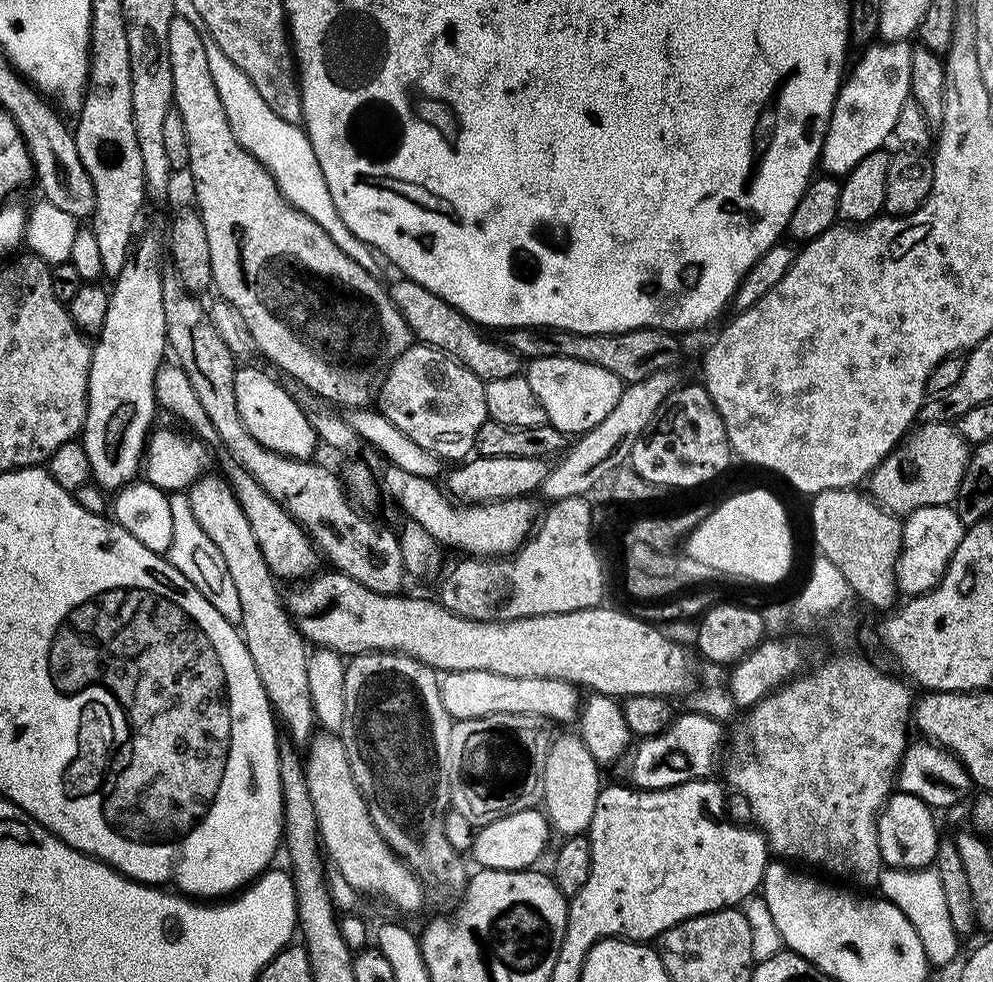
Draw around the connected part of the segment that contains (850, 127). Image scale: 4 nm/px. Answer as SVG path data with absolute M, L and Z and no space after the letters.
M893 40L891 42L873 42L863 49L860 61L851 65L846 79L841 83L840 93L832 107L832 117L828 123L828 129L824 135L824 145L820 151L819 167L827 175L840 178L848 174L866 154L881 151L884 143L890 140L894 130L894 121L898 119L898 113L902 106L910 99L910 58L913 45L908 40Z

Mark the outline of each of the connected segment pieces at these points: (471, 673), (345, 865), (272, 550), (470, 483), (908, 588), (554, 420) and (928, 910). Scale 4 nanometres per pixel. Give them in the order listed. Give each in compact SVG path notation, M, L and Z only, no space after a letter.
M468 670L445 673L440 680L443 705L457 720L473 720L498 713L526 714L542 717L549 722L572 723L579 715L582 702L579 689L560 679L509 678L489 671Z
M316 734L313 735L308 750L309 752L306 752L306 782L310 786L310 798L314 801L314 812L318 814L320 843L331 867L333 864L340 871L341 878L350 887L357 888L360 892L377 892L378 895L385 896L394 907L401 908L404 912L418 911L424 904L426 889L416 873L393 852L392 847L382 838L382 834L378 834L370 818L368 804L354 782L354 774L350 774L350 762L344 749L344 740L336 734Z
M231 458L225 461L223 475L231 484L232 493L238 498L250 522L250 530L254 530L254 538L258 538L258 550L262 550L262 558L266 558L272 575L281 581L292 580L291 582L311 577L317 571L316 556L318 560L318 549L313 544L312 537L301 528L299 522L290 513L284 510L282 505L274 502L274 498L270 498L270 494L262 490L262 486L258 486L256 479L241 464L237 464Z
M476 454L453 468L456 469L448 476L447 495L465 505L470 505L492 504L495 500L519 500L531 497L539 491L542 482L546 482L546 474L549 472L550 464L545 458Z
M922 506L903 521L904 533L900 542L900 556L896 560L896 587L905 597L921 596L936 587L948 565L948 559L958 550L966 526L958 518L955 507Z
M565 356L529 360L526 375L538 402L542 402L542 410L546 410L548 423L565 434L583 434L598 426L598 422L602 422L602 418L606 418L606 414L618 406L618 398L622 398L626 387L624 381L610 374L610 370Z
M929 866L919 870L888 868L881 871L878 891L883 899L898 906L898 910L902 910L906 918L910 918L910 926L914 926L914 930L918 930L918 938L922 938L922 946L928 955L929 965L948 964L955 958L961 941L957 937L954 926L950 926L946 898L942 898L942 882L938 882L935 867Z

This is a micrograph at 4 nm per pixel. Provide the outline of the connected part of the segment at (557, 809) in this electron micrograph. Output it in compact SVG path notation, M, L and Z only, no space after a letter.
M575 733L557 735L547 754L546 769L543 770L542 806L551 827L562 836L583 835L593 820L598 794L602 787L600 765L586 750L579 735Z

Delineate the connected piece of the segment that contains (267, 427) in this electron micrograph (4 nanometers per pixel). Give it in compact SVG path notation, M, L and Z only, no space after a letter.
M237 367L234 378L234 398L238 398L238 414L242 414L242 422L246 422L246 430L262 442L271 452L277 452L283 456L290 456L294 460L308 460L316 452L318 447L317 434L313 430L306 414L300 409L295 397L284 388L283 383L271 376L271 371L263 372L260 368Z

